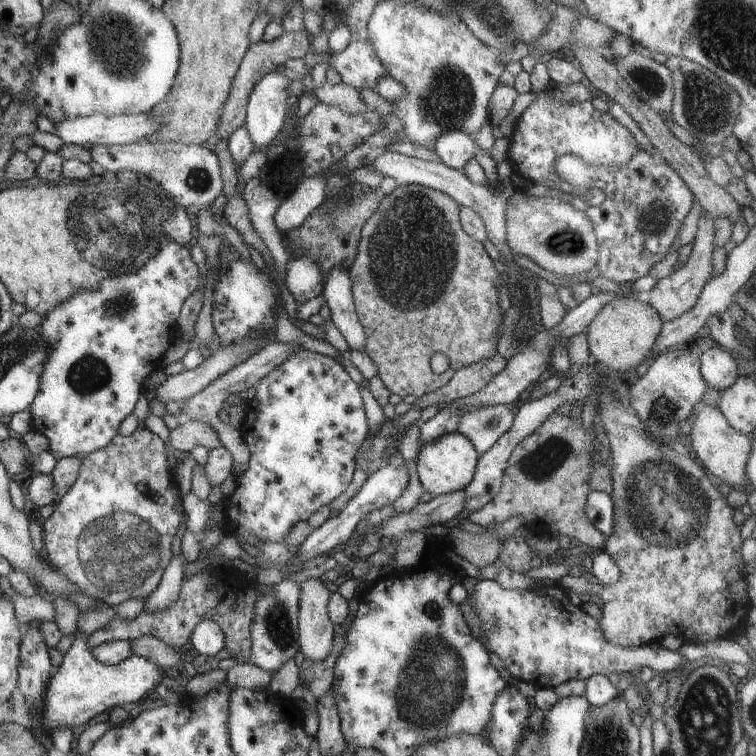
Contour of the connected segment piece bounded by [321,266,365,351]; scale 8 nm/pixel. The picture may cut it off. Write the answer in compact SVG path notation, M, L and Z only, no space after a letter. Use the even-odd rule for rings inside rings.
M333 266L329 278L323 283L321 295L326 300L325 314L343 335L348 350L365 348L365 334L359 324L351 294L348 270L341 266Z

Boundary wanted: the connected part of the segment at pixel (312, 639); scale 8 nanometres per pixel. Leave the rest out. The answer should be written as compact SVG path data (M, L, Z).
M319 579L301 582L298 610L298 651L305 660L321 662L327 658L335 635L327 614L329 590Z

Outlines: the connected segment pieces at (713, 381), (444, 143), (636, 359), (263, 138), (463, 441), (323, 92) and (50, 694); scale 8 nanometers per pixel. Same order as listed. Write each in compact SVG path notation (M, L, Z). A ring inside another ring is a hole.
M705 343L698 347L699 372L703 381L715 390L723 391L735 382L738 375L734 356L727 350L720 350L715 344Z
M451 130L437 136L433 151L444 166L461 171L463 166L473 159L476 148L472 136L459 130Z
M613 298L601 306L587 326L587 345L593 359L617 373L629 369L641 369L650 356L655 338L659 336L663 322L657 312L647 303L632 298Z
M277 69L263 74L249 94L245 106L244 124L251 140L252 150L266 152L271 140L282 130L287 107L290 103L287 94L289 80L281 76Z
M459 432L445 433L437 440L431 440L423 444L416 455L415 474L424 492L428 492L431 497L453 490L463 489L471 480L476 468L478 454L471 442Z
M323 82L321 86L315 86L314 89L307 92L313 93L317 103L337 106L347 114L357 114L357 112L366 110L357 88L351 87L344 82L338 86L331 86L331 84Z
M79 626L72 635L71 646L62 654L63 662L54 669L53 676L47 682L39 710L39 716L43 716L43 728L47 732L51 733L55 726L65 726L73 731L73 726L90 724L103 718L109 708L139 702L164 677L163 668L159 668L159 664L153 664L141 656L130 655L115 665L99 664L88 652L88 635L80 632Z

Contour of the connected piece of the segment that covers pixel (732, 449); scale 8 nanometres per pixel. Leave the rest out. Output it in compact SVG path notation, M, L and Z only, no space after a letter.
M697 403L691 411L691 446L697 455L697 462L716 482L726 482L730 488L749 490L747 480L747 458L751 452L752 435L735 430L723 417L716 406Z

